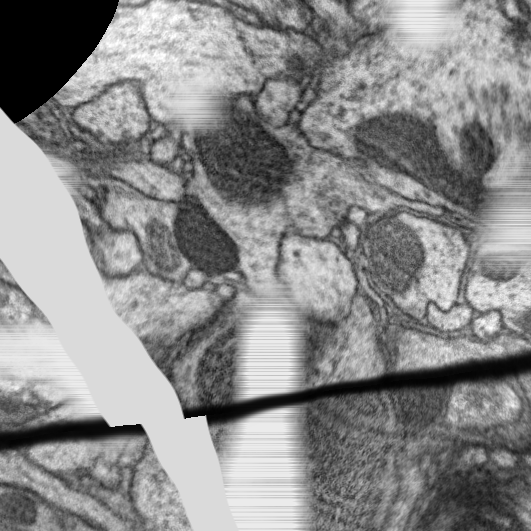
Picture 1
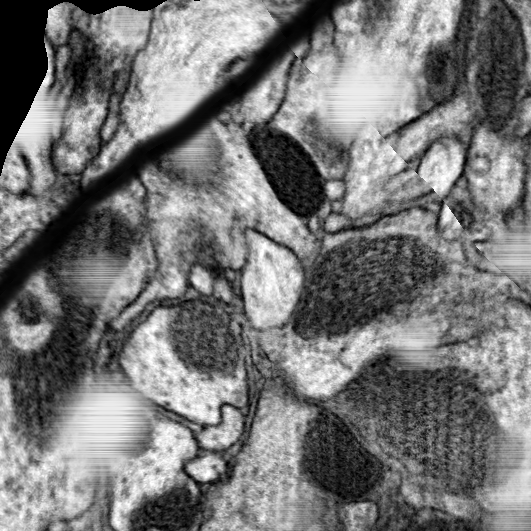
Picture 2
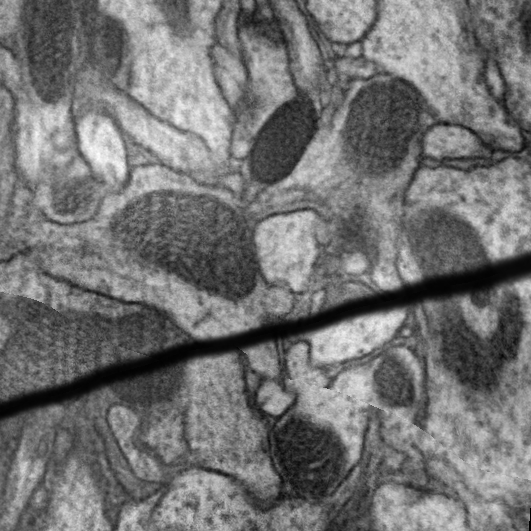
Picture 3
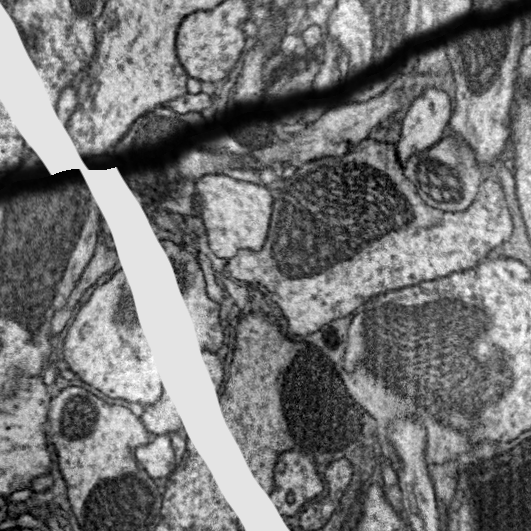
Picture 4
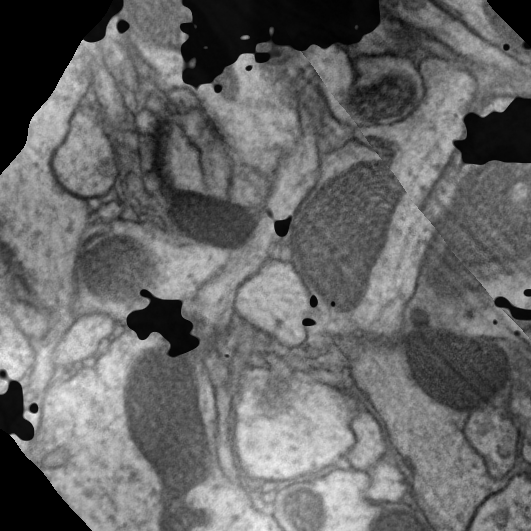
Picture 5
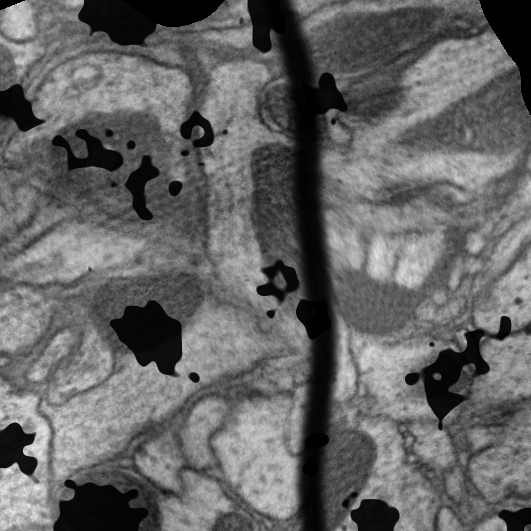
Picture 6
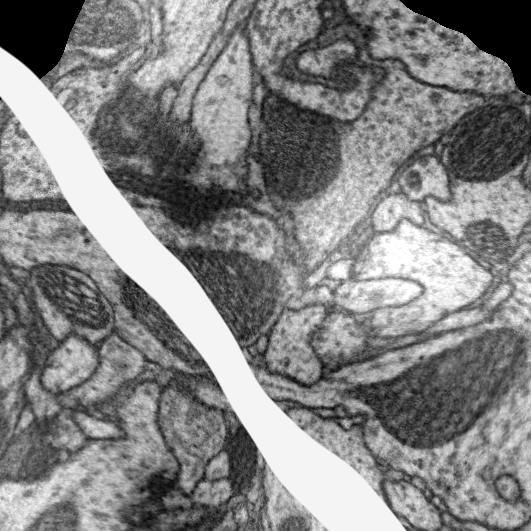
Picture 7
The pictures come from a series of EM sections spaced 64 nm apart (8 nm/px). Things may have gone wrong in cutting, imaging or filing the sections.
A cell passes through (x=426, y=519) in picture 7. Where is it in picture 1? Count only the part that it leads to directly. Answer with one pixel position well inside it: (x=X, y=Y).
(x=282, y=95)

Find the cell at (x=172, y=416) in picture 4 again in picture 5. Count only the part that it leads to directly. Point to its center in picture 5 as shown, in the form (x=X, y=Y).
(x=371, y=447)

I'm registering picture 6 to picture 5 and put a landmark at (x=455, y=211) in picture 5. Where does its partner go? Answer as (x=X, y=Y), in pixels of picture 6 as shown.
(x=163, y=188)

